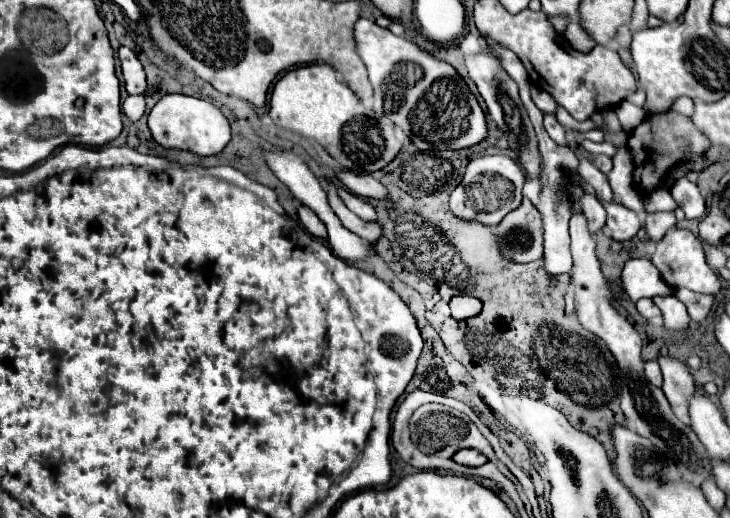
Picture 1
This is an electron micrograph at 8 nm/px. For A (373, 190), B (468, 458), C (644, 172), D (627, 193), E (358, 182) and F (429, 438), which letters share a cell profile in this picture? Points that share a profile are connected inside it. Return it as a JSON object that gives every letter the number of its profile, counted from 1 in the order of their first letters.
{"A":1,"B":2,"C":3,"D":4,"E":1,"F":5}

